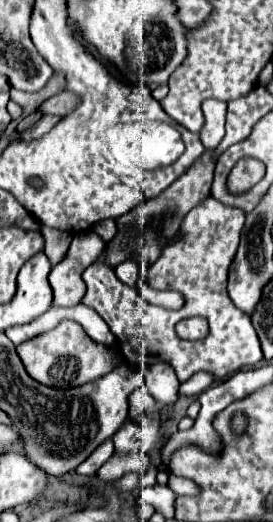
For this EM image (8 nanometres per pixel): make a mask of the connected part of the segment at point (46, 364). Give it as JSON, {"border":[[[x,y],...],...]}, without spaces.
{"border":[[[61,320],[53,330],[19,344],[17,354],[23,360],[29,376],[53,388],[71,388],[93,382],[121,364],[121,358],[115,350],[91,340],[83,326],[75,320]]]}

